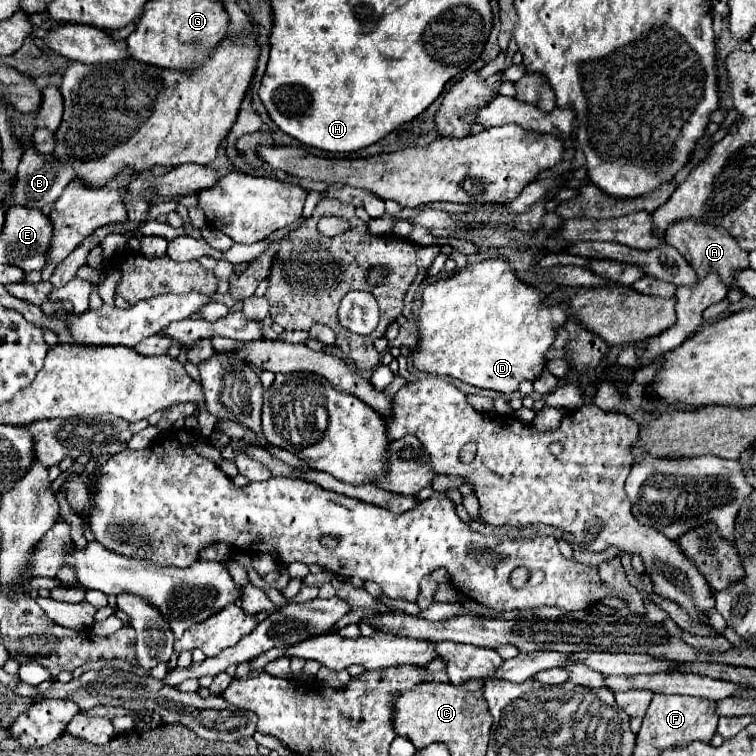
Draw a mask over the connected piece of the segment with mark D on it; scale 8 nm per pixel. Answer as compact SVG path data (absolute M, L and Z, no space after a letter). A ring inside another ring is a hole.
M487 259L459 271L453 277L439 279L425 287L417 313L417 341L413 345L413 365L425 373L449 375L469 385L499 393L515 393L521 381L535 381L545 369L545 351L553 345L555 329L567 321L567 303L543 307L545 295L521 283L503 259Z

